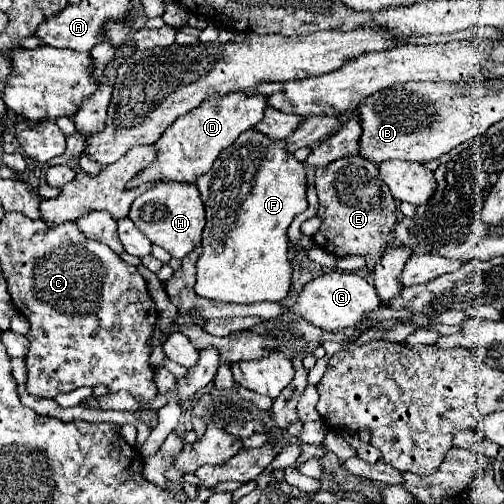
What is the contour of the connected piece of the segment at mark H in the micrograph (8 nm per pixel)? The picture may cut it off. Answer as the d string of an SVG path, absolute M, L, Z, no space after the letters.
M162 182L152 186L132 202L128 218L152 240L152 244L162 246L172 258L180 260L200 246L200 234L206 222L198 188L184 182Z

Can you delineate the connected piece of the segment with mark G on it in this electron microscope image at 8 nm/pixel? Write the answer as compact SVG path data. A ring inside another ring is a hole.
M328 272L322 274L314 280L310 280L296 304L290 308L292 314L298 314L300 318L308 320L310 324L322 328L322 330L340 330L340 328L348 328L354 326L364 314L372 312L378 308L378 304L382 304L382 300L376 294L376 288L372 284L368 284L362 276L358 274L344 274L344 272Z

